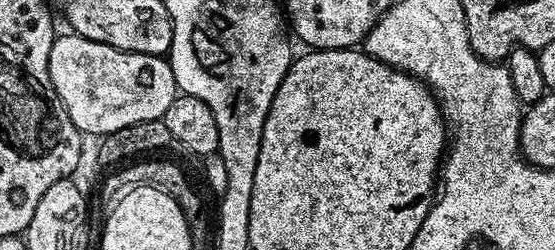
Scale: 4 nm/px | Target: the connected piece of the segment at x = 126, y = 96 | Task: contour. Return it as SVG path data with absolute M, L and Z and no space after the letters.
M73 33L56 37L48 70L71 121L85 136L108 137L140 122L161 120L179 92L167 58L126 52Z

